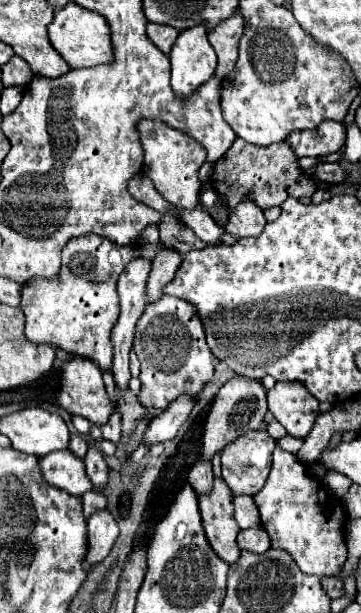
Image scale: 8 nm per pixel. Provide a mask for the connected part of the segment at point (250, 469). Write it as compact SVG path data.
M251 430L245 432L239 440L227 444L227 448L223 448L221 454L221 476L225 480L225 484L233 490L233 494L247 494L253 496L255 492L259 492L269 476L269 468L271 468L271 452L275 448L275 440L267 434L267 430Z

